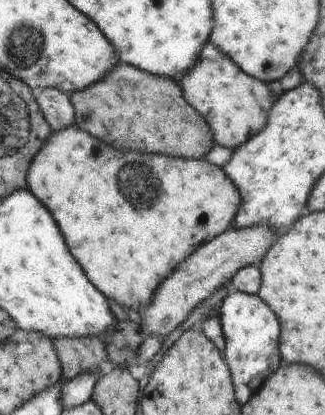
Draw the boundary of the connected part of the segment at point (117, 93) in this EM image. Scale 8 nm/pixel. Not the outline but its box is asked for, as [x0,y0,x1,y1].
[69,62,219,160]

